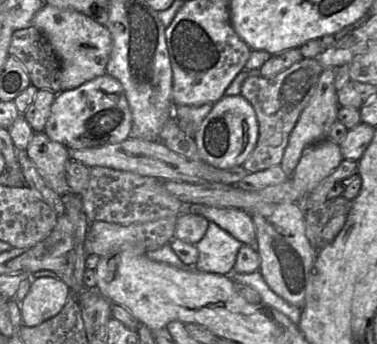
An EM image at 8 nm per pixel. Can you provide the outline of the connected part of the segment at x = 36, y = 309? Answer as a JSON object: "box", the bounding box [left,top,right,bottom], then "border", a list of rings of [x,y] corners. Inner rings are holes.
{"box":[19,279,69,326],"border":[[[33,279],[25,298],[19,303],[24,326],[37,326],[57,315],[69,297],[69,287],[61,279]]]}

